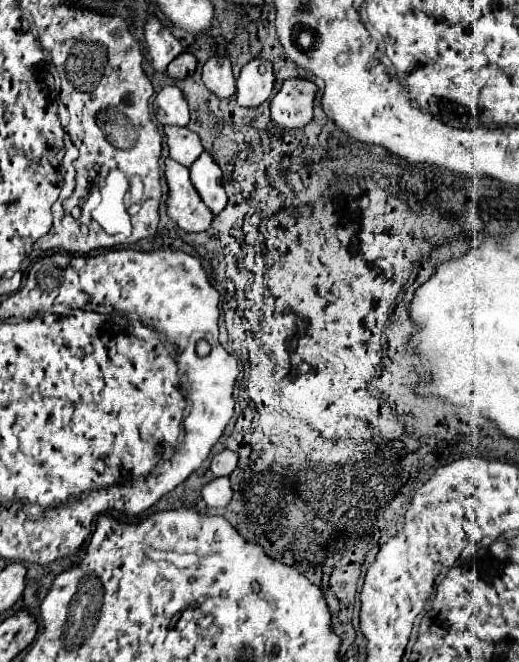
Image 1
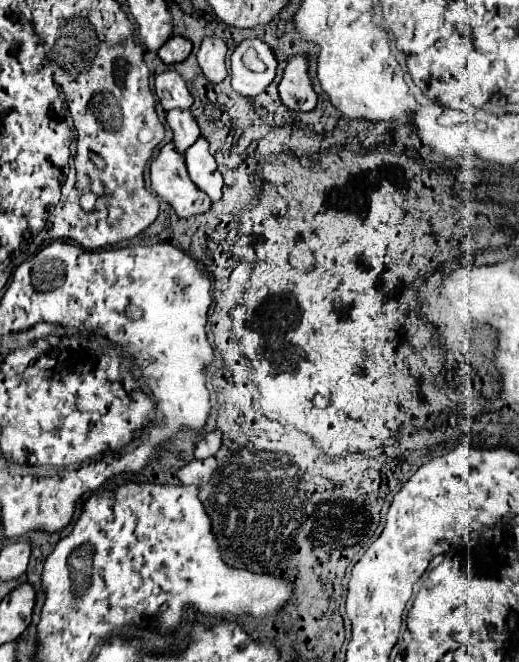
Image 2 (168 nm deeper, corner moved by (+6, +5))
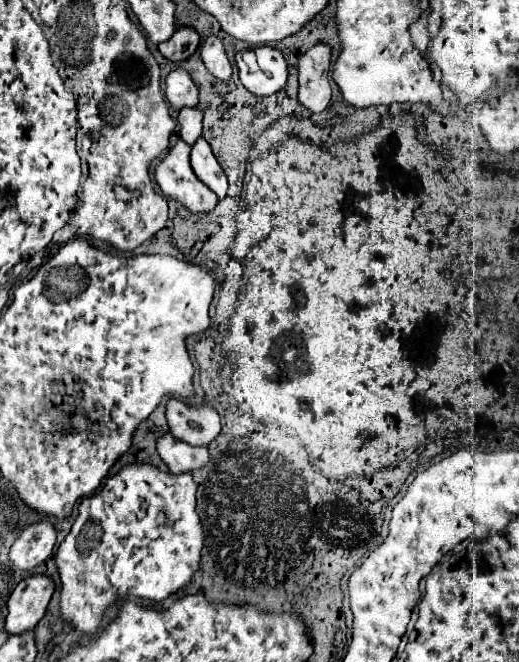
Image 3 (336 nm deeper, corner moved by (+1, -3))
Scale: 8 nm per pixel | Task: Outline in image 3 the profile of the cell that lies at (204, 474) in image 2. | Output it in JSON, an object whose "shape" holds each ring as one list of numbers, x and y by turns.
{"shape":[[165,434,157,440,157,450,173,474,191,474,209,464,207,448,179,444,179,440,175,440,171,434]]}

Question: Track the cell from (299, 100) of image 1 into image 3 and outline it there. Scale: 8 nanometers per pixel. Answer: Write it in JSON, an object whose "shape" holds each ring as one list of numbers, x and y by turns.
{"shape":[[317,44,299,58,299,102,311,112,323,112,331,100,331,48]]}

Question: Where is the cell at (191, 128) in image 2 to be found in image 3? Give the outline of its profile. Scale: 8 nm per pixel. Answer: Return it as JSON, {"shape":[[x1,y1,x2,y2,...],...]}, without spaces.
{"shape":[[183,108,177,116,177,122,179,122,179,136,183,142,187,142,189,146,193,146,197,142,197,138,201,136,203,132,203,126,201,126,201,116,203,112,199,112,199,108]]}

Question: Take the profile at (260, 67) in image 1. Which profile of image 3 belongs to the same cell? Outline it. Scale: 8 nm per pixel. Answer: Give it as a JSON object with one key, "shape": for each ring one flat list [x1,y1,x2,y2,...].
{"shape":[[257,46,255,54,259,62,259,70,255,74,247,72,247,64,241,60,241,52,235,56,241,84,255,96,277,94,287,82,287,62,283,54,271,46]]}

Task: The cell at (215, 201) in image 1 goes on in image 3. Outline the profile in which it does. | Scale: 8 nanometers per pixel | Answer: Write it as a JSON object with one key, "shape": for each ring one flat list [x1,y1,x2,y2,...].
{"shape":[[199,138,191,150,191,166,195,176,207,184,217,196,219,200,223,200,227,196,227,176,223,172,223,168,219,166,217,158,211,152,211,146,207,144,205,138]]}

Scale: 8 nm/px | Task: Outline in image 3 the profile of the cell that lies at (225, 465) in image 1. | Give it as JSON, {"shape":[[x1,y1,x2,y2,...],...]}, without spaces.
{"shape":[[179,400,167,404,167,420,171,434,191,446,209,446,221,434,219,414,211,404,191,408]]}

